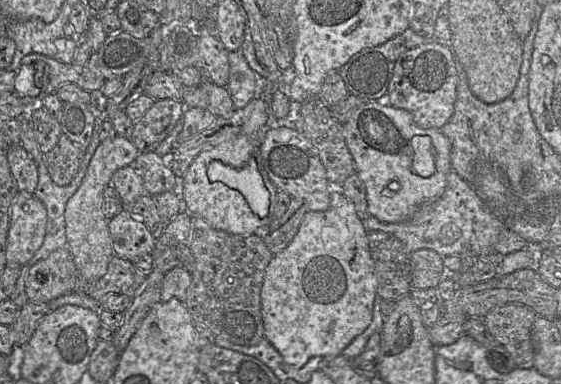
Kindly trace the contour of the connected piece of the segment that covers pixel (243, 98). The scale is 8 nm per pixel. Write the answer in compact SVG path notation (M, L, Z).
M241 49L228 53L230 66L226 86L236 109L245 107L259 95L259 76L249 67Z

